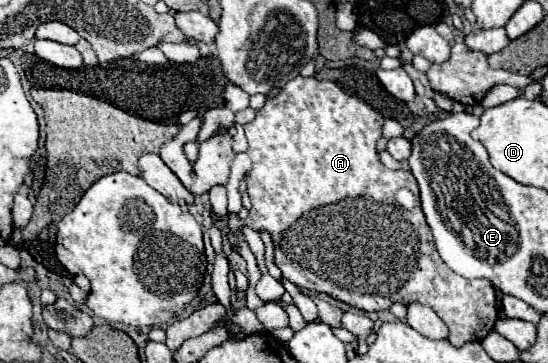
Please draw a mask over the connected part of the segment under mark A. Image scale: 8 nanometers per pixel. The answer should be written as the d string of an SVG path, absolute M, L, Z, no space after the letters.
M297 75L295 79L291 79L277 97L267 99L267 103L263 105L263 109L257 111L255 119L251 123L245 125L245 135L249 139L249 149L247 155L253 161L253 169L247 173L245 183L247 183L247 193L251 197L251 211L247 219L239 219L237 215L229 215L227 223L231 227L231 231L241 231L243 225L253 227L255 231L259 229L267 229L273 235L273 245L275 245L275 263L277 267L283 271L283 277L289 279L291 283L295 283L299 289L307 289L307 291L317 291L317 293L327 293L343 303L349 303L361 311L383 311L389 309L393 303L403 303L409 305L413 301L423 303L427 307L431 307L449 327L449 341L453 345L463 345L467 341L481 341L485 335L489 335L493 331L493 325L497 321L497 297L495 297L495 289L487 279L465 279L457 273L453 273L449 267L445 267L445 263L441 261L441 257L437 255L435 243L433 243L433 235L429 231L429 225L425 221L425 215L421 211L419 205L415 205L413 209L403 209L397 201L395 201L395 193L399 189L409 189L415 197L419 197L419 189L417 189L417 181L411 175L411 171L391 171L387 167L383 167L383 163L379 161L379 153L375 149L377 139L381 137L381 127L383 127L383 115L377 113L373 107L369 107L367 103L363 103L361 99L347 95L341 87L337 87L333 81L319 81L315 77L305 79L301 75Z

